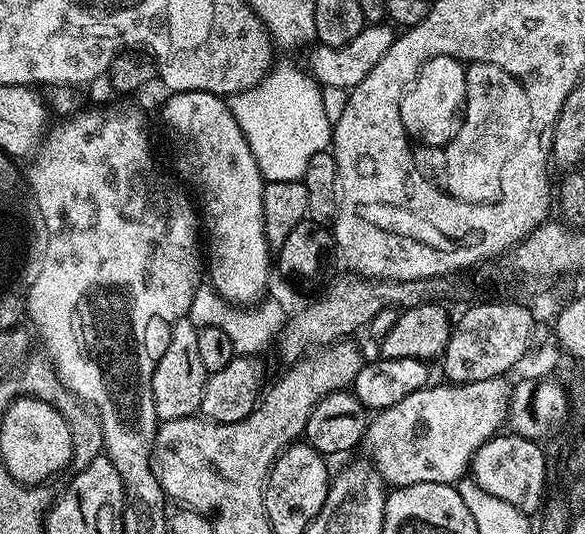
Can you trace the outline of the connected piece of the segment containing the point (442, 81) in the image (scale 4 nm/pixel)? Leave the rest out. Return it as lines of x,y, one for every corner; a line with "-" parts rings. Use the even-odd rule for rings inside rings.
433,56
422,65
399,103
402,125
410,138
439,149
454,137
465,108
465,70
466,66
451,56

